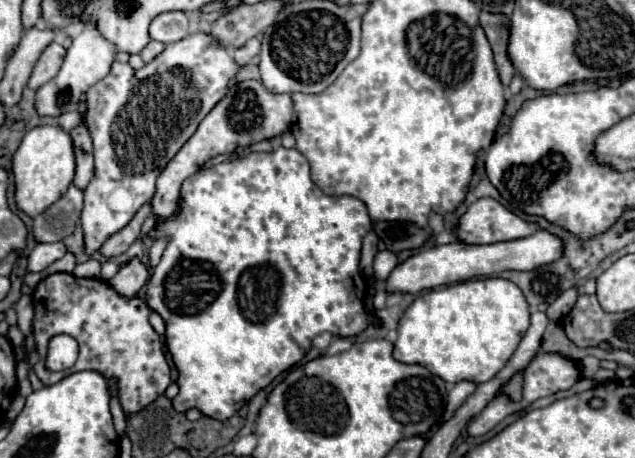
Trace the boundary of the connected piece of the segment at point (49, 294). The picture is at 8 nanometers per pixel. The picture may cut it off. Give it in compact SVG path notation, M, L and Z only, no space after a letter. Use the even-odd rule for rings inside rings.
M56 272L34 288L34 318L32 332L36 350L40 354L40 364L34 366L36 376L42 384L50 386L60 382L62 378L80 372L94 370L102 374L106 380L116 378L118 400L126 416L132 416L154 402L164 390L170 386L170 366L162 352L160 336L148 322L150 308L138 296L122 296L108 282L98 278L76 278L68 272ZM54 334L70 334L80 344L80 356L72 370L64 372L48 372L44 366L46 344Z

